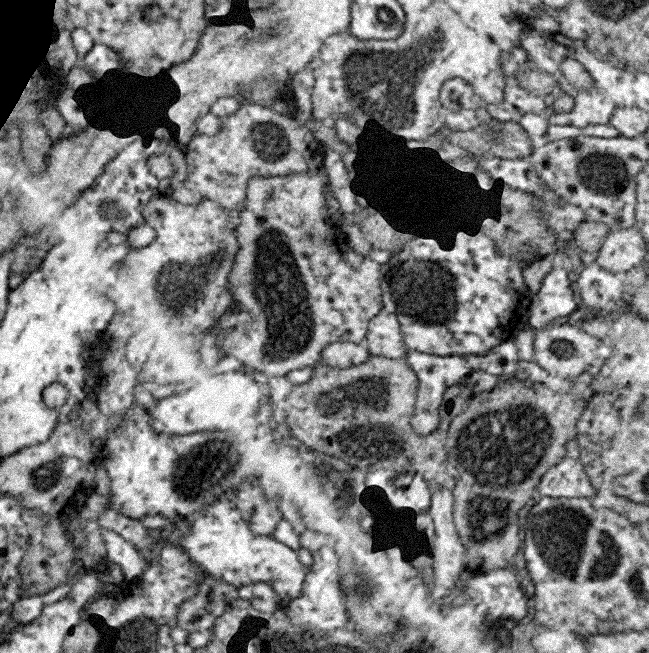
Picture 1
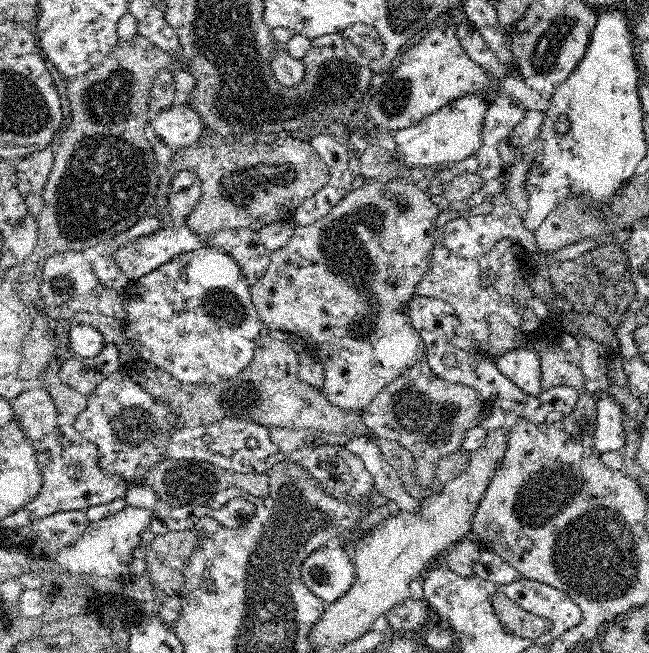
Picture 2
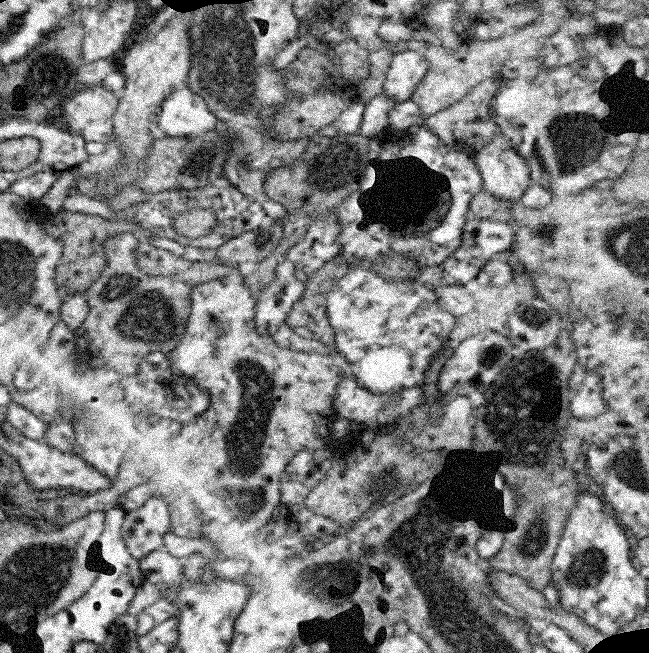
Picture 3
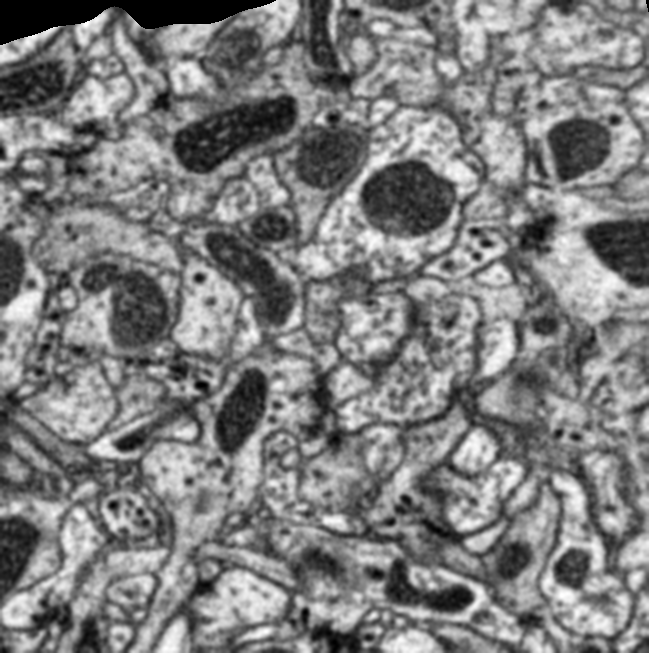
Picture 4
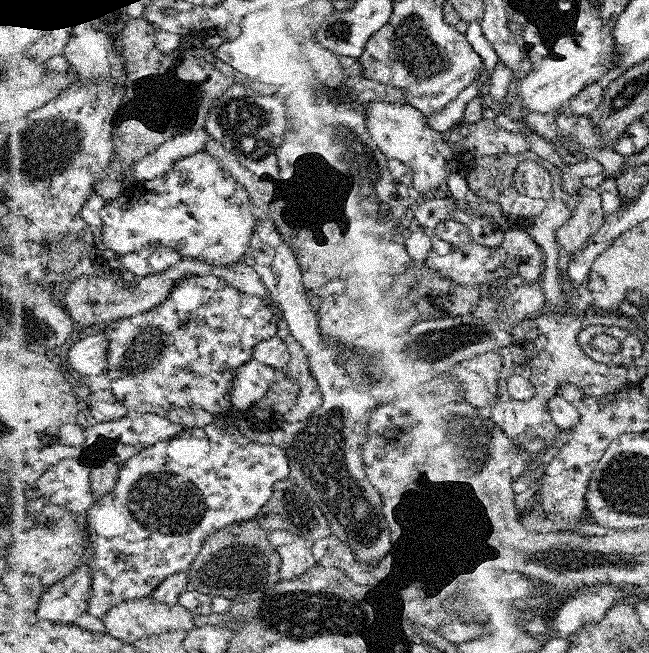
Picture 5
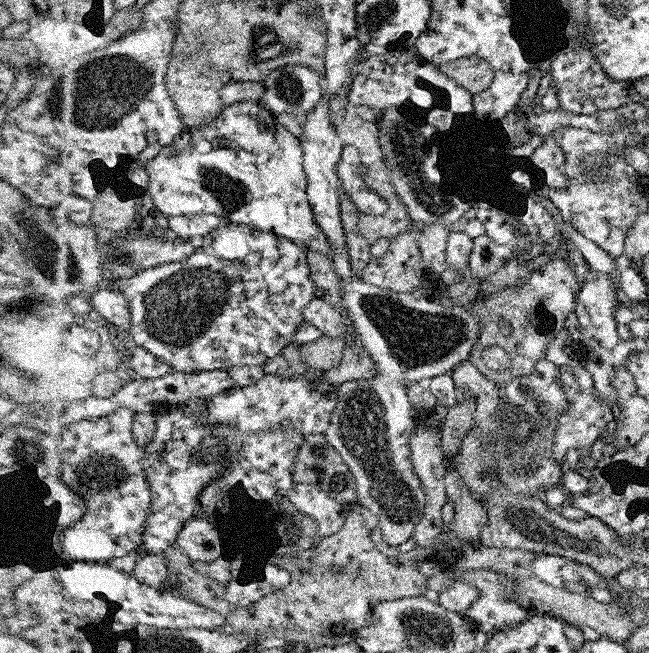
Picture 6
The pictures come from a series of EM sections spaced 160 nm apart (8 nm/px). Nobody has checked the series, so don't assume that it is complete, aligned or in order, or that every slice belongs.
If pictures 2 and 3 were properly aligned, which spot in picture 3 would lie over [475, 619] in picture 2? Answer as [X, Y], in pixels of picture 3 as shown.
[25, 134]

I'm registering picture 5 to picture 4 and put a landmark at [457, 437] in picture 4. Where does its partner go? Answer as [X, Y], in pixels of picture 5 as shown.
[182, 260]

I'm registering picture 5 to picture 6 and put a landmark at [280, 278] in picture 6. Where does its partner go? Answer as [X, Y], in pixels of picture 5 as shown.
[236, 320]

